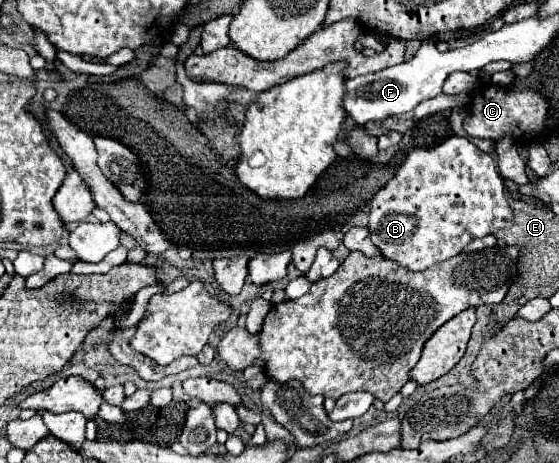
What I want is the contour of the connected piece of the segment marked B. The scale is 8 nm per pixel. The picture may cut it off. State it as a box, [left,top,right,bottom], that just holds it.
[369,135,513,271]

